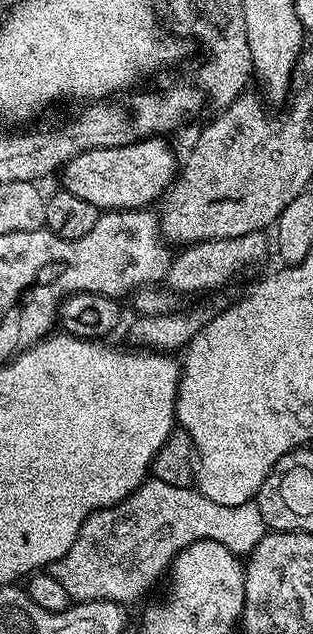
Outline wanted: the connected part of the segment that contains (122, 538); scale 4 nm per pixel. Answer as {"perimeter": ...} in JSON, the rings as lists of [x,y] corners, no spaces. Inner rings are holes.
{"perimeter":[[[149,477],[126,500],[90,515],[83,522],[70,550],[52,563],[50,573],[69,592],[73,601],[129,604],[144,593],[163,571],[165,573],[169,569],[177,555],[195,542],[214,540],[225,546],[231,554],[244,556],[252,552],[267,532],[265,521],[254,500],[234,506],[214,504],[214,500],[192,486],[178,488],[174,484],[162,484],[162,480]]]}

